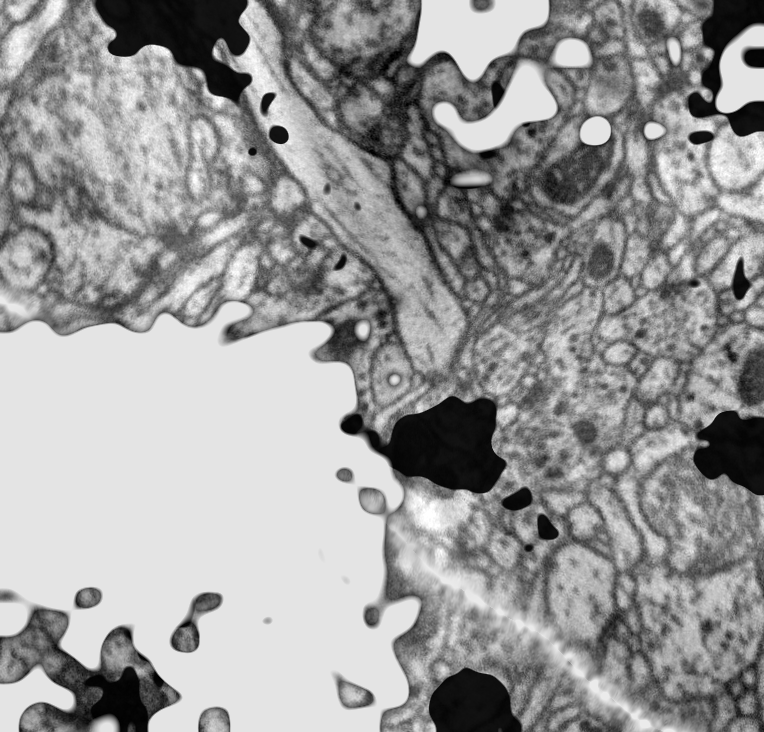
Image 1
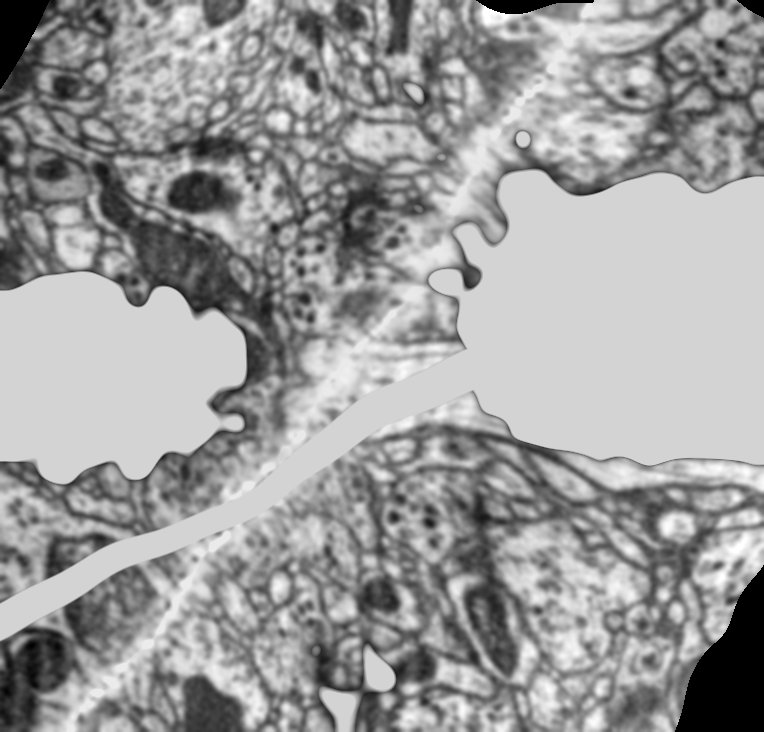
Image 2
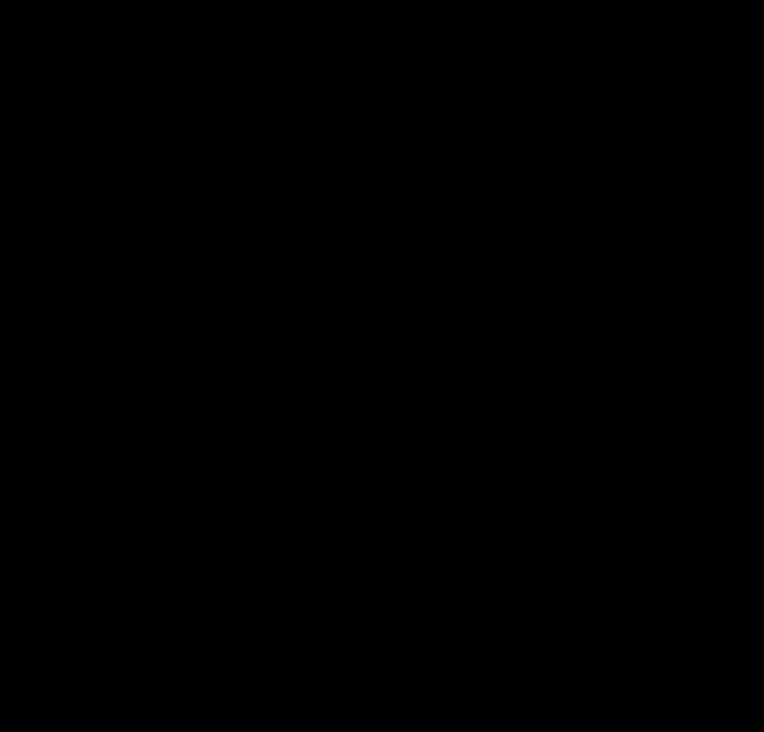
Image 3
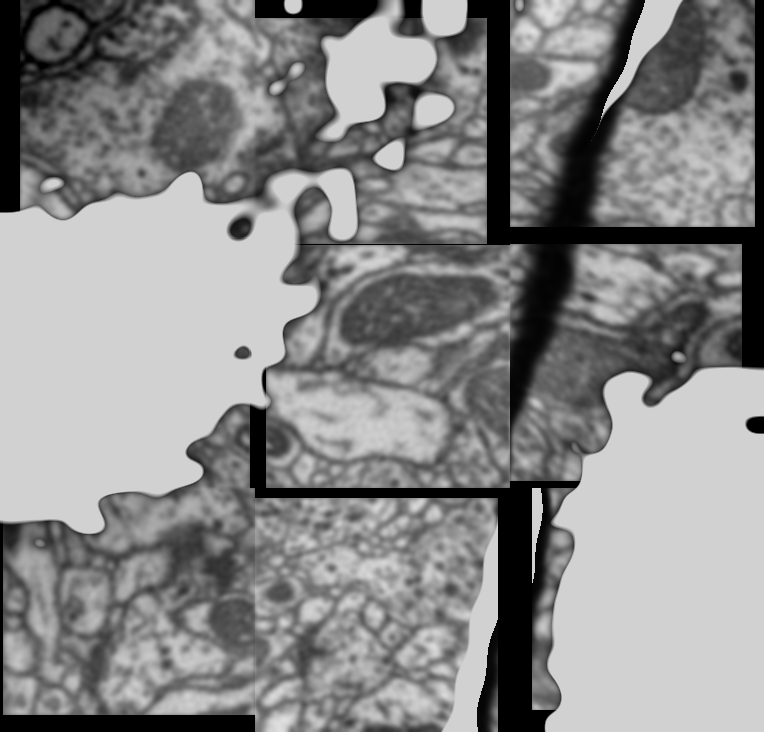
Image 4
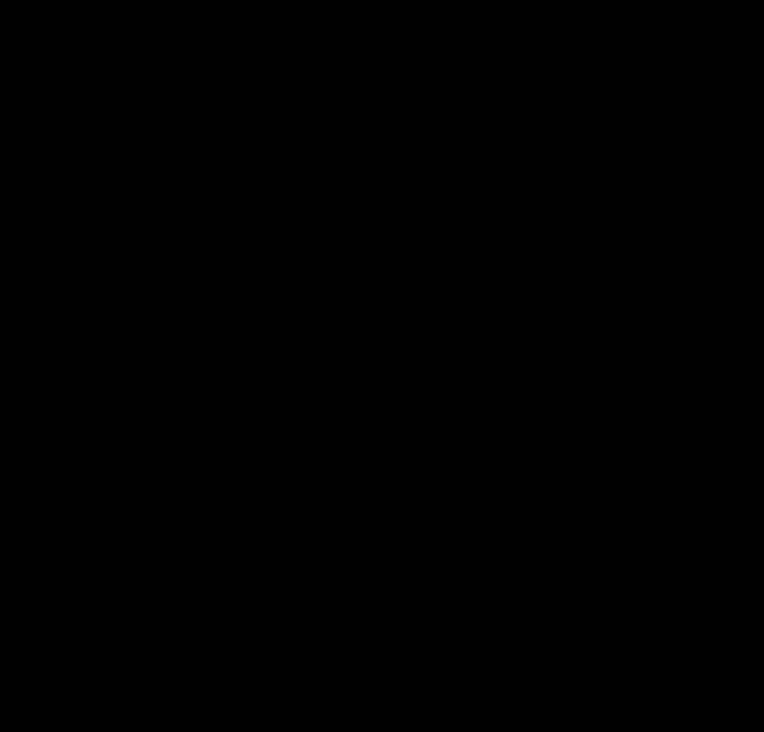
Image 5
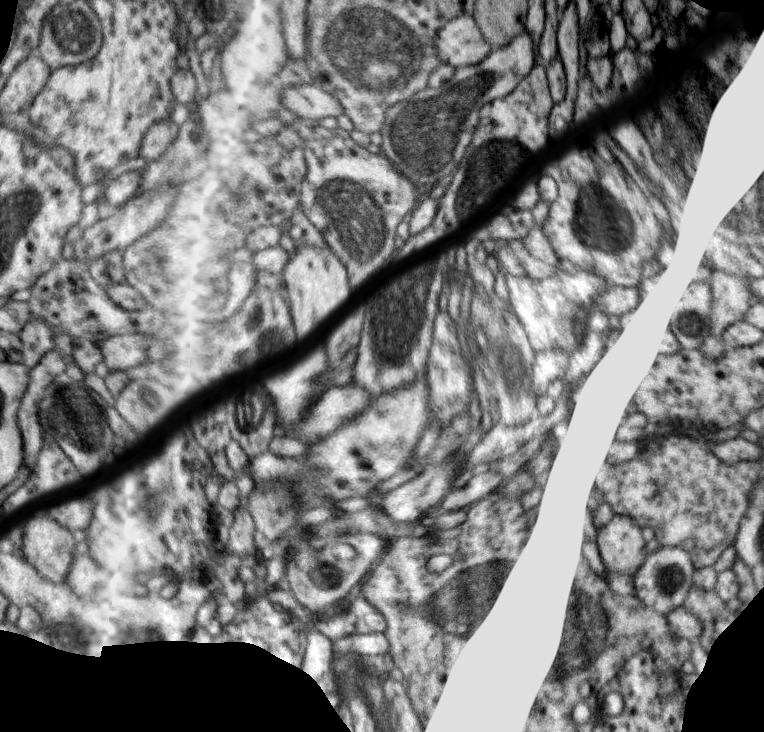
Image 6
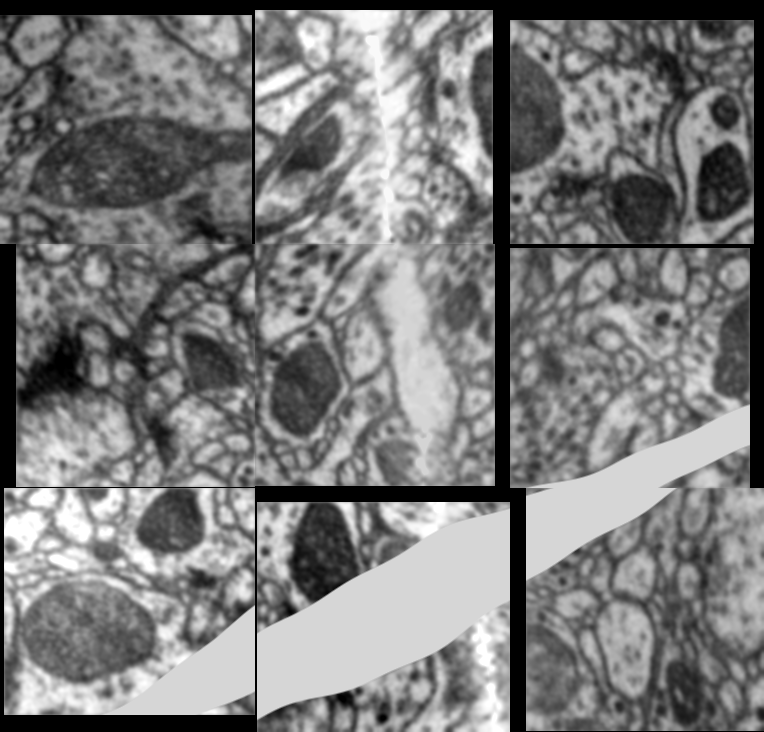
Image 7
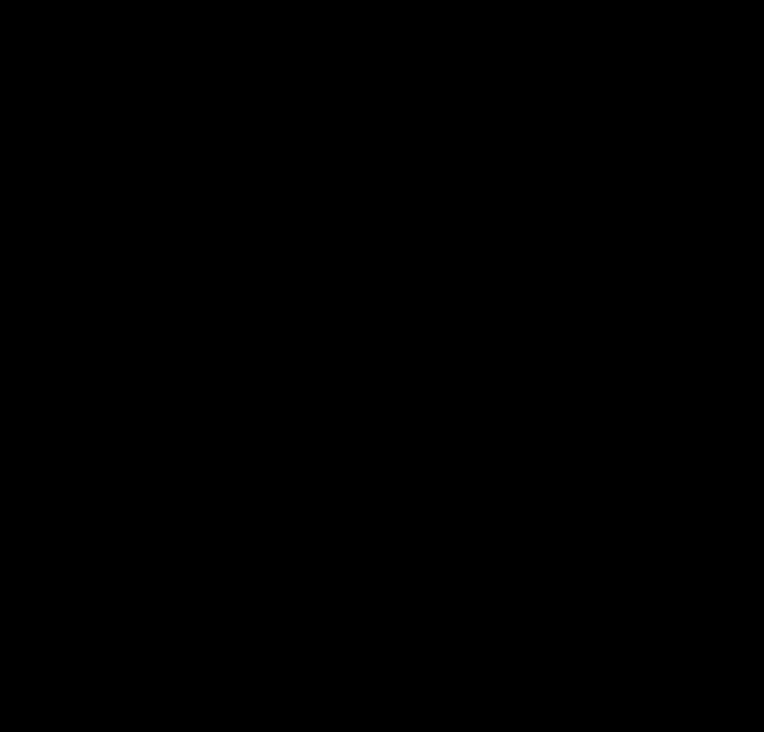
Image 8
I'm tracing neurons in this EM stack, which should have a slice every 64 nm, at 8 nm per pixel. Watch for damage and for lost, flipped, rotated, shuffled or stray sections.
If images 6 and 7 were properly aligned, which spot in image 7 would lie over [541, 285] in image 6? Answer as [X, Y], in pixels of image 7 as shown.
[200, 441]

